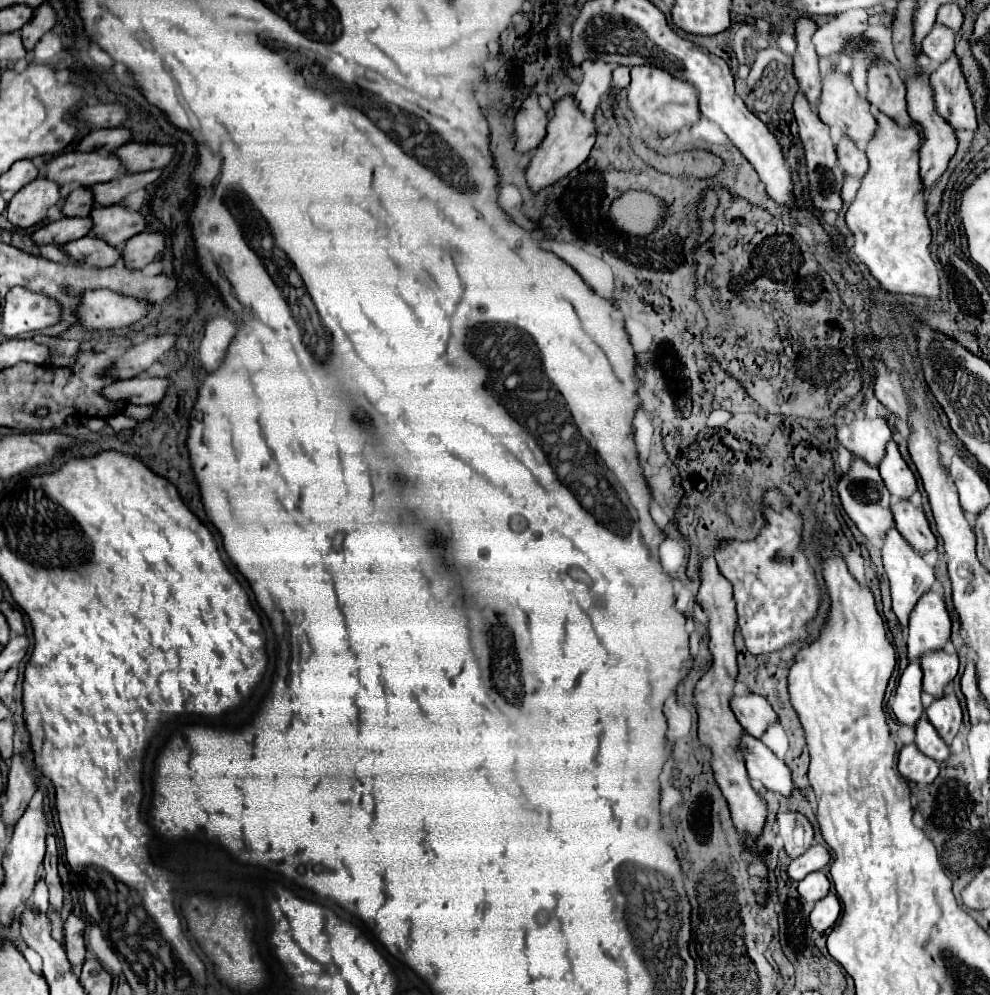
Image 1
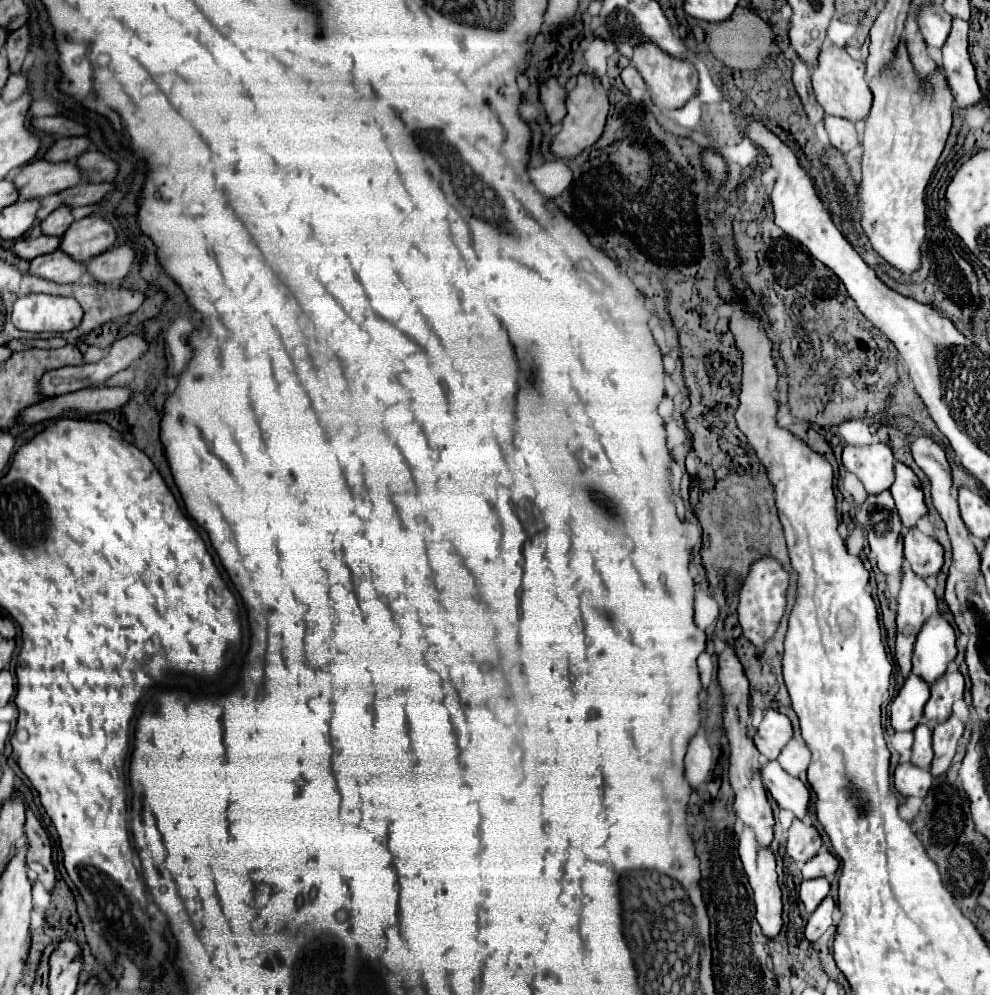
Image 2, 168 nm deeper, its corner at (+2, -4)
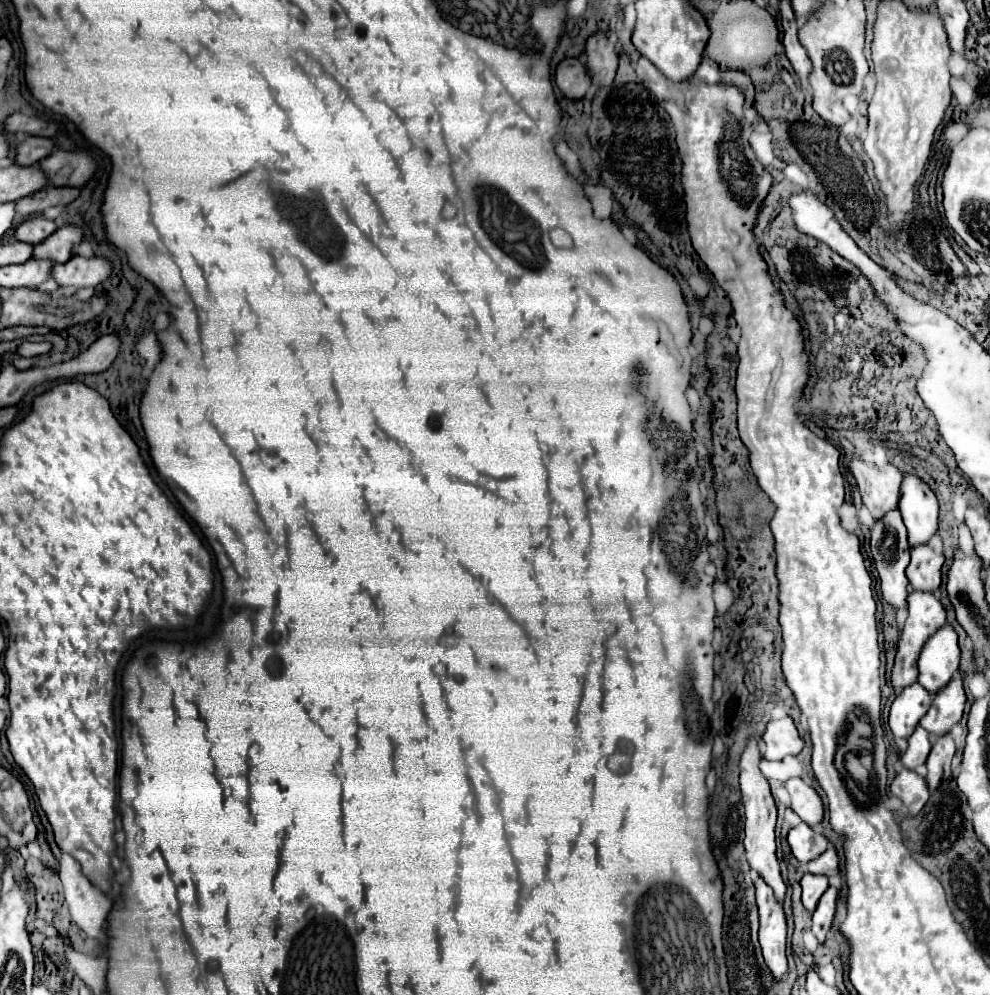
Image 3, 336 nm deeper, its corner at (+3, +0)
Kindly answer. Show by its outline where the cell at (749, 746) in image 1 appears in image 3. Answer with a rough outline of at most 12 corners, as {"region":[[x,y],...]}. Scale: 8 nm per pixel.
{"region":[[789,779],[785,789],[791,809],[807,823],[823,819],[819,793],[803,779]]}

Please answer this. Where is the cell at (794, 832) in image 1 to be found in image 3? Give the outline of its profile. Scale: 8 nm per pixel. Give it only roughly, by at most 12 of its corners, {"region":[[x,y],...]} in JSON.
{"region":[[807,823],[793,827],[787,841],[803,865],[827,849],[827,839]]}

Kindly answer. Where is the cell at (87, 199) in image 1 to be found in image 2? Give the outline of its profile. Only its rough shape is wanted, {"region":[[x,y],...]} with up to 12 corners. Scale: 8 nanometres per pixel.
{"region":[[70,207],[52,211],[40,225],[42,235],[60,237],[74,221]]}

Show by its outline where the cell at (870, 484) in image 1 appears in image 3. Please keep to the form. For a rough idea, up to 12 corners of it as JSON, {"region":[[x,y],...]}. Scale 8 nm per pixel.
{"region":[[901,513],[871,527],[871,555],[881,591],[905,607],[909,563]]}

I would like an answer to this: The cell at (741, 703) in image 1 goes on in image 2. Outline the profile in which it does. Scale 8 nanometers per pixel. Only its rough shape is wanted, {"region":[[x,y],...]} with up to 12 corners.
{"region":[[766,711],[756,747],[778,759],[792,739],[792,723],[784,713]]}

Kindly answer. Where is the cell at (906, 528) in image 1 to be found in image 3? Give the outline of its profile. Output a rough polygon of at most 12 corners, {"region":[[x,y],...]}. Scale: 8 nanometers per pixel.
{"region":[[927,543],[911,547],[907,579],[913,589],[941,585],[945,557]]}

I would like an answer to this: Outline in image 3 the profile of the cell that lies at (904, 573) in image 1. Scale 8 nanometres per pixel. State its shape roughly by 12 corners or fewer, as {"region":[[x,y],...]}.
{"region":[[929,591],[907,595],[891,683],[917,681],[915,659],[931,631],[945,623],[945,609]]}

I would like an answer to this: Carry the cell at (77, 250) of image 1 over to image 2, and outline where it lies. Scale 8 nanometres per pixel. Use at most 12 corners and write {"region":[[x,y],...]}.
{"region":[[62,251],[32,259],[34,277],[72,283],[84,271],[82,263]]}

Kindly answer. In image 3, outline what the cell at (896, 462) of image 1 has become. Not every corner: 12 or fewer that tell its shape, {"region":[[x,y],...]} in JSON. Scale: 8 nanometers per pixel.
{"region":[[917,475],[901,483],[909,543],[937,531],[937,497]]}

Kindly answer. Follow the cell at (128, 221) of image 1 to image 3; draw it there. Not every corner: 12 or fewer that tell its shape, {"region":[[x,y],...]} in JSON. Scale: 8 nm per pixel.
{"region":[[77,225],[57,229],[35,245],[37,259],[67,263],[83,241]]}

